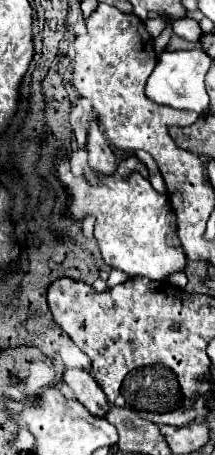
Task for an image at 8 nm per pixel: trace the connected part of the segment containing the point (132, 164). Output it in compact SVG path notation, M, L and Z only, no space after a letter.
M128 156L126 160L122 160L120 164L118 164L118 170L116 170L116 176L118 178L128 178L128 170L138 170L142 176L148 176L148 172L146 172L146 166L136 158L136 156Z

